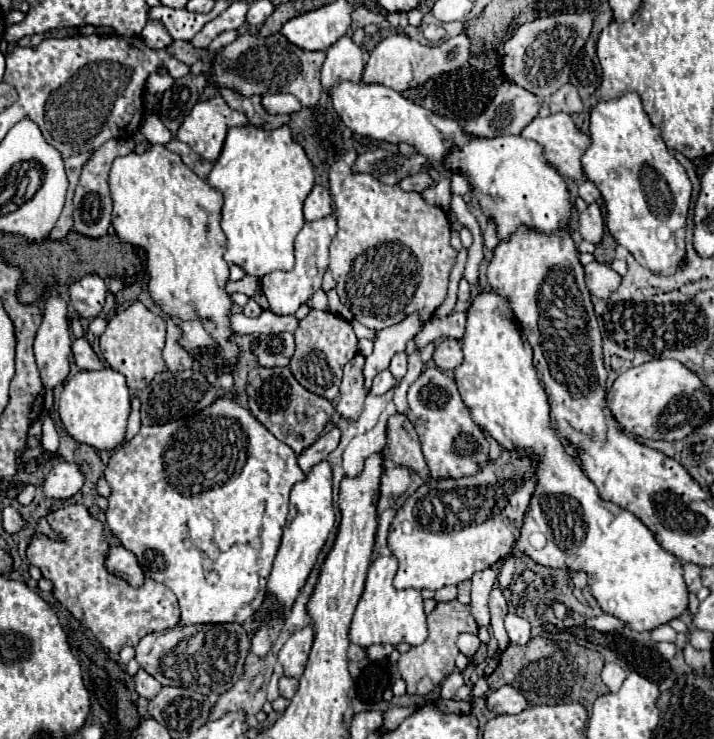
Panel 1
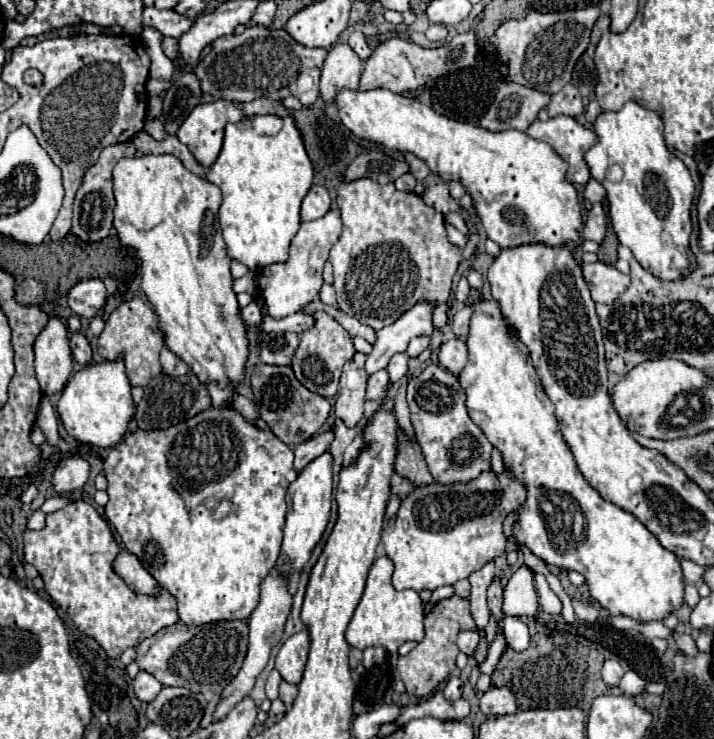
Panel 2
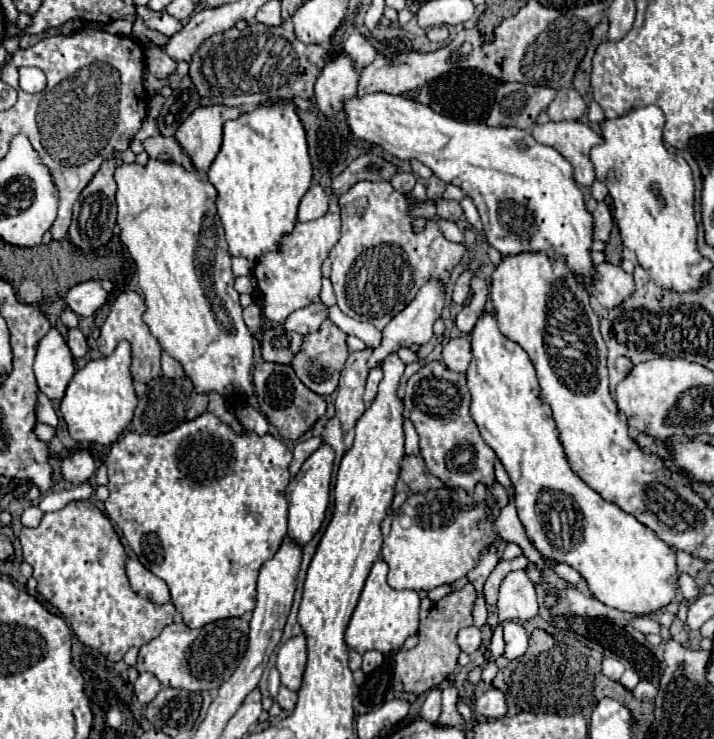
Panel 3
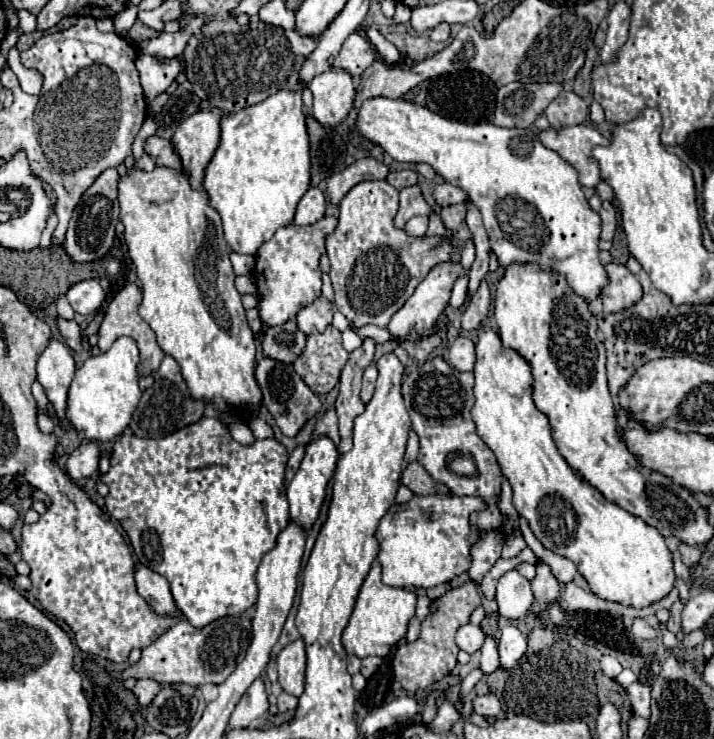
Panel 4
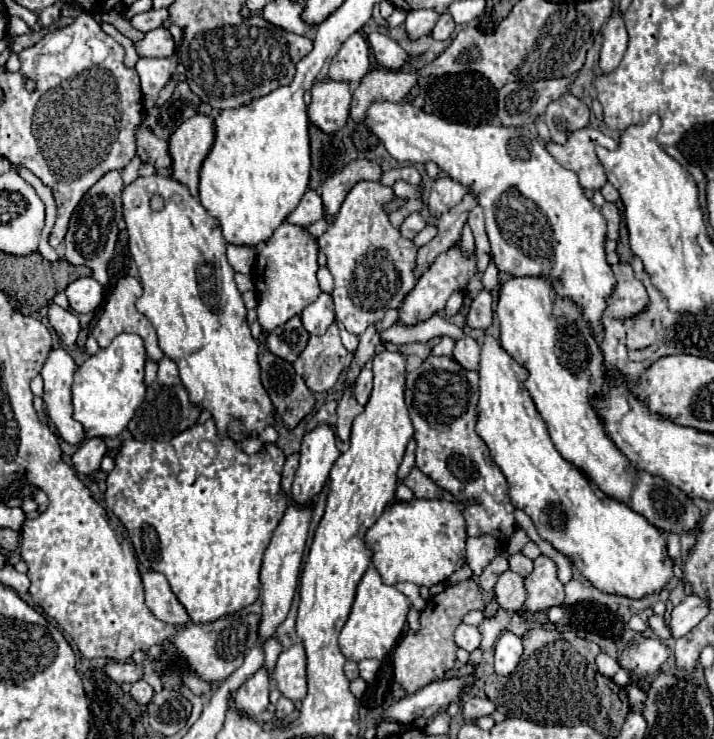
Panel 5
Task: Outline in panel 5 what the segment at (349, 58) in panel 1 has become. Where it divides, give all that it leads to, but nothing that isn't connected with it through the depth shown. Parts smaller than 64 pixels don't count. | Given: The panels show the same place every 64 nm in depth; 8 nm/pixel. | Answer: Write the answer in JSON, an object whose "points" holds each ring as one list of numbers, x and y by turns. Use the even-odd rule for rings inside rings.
{"points":[[334,80,320,82,312,88,312,102,308,106,310,122,326,134,336,134,346,126,350,102,348,84]]}

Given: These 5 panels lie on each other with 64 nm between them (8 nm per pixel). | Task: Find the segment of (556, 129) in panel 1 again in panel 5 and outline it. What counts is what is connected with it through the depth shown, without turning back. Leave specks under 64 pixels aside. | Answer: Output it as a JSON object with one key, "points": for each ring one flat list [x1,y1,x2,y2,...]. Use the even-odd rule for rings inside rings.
{"points":[[582,128,574,134,570,134,570,138,564,146,550,142,546,148,564,168,578,174,582,188,598,190,606,184,608,178,606,178,604,168,596,156,596,146,614,150,614,148,618,148,618,142,612,140,610,136,602,134,600,130]]}

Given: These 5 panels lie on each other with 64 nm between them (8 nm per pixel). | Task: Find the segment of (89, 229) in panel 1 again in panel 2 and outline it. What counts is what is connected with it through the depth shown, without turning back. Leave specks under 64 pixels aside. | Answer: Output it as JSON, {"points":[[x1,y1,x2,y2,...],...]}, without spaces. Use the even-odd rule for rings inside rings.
{"points":[[124,142,118,146,108,146,102,150,98,162,90,166,90,170,84,174,84,182,76,194,74,200,74,218,72,218,72,234,80,238,86,244,100,242,110,234,112,218,114,218,114,194,112,194,112,168,120,158,132,158,136,154,136,148,132,142]]}

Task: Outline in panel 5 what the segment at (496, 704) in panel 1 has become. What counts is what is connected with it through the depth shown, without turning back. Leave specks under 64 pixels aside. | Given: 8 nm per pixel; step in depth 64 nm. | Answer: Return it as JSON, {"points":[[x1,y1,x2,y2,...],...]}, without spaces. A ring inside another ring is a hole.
{"points":[[472,696,472,698,466,698,462,702,462,716,464,720,470,720,474,722,476,718,482,718,482,716,488,716,496,710,496,706,488,700,488,698,478,698,478,696]]}

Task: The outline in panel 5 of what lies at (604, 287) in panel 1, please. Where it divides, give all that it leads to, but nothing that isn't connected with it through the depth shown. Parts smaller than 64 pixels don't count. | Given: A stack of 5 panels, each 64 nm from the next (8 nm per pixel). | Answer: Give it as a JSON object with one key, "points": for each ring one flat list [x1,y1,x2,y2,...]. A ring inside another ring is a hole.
{"points":[[616,264,616,266,612,266,612,270,614,270,618,284,610,298,606,316,614,318,614,320,624,320,624,318,634,318,634,316,642,314,644,308,648,306,648,294,646,294,644,284,634,278,632,266]]}

